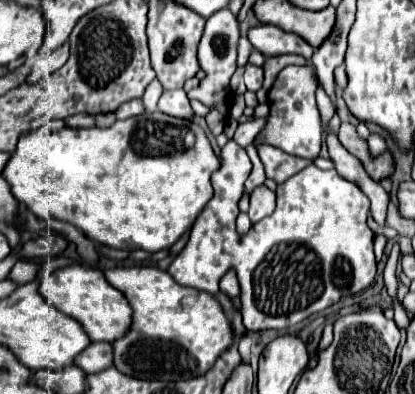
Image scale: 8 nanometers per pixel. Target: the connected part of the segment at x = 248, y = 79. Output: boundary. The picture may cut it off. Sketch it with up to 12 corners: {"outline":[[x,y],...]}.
{"outline":[[246,64],[244,84],[248,90],[262,88],[264,72],[258,66]]}

